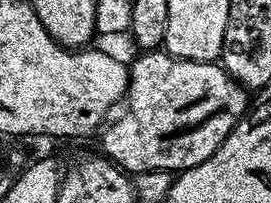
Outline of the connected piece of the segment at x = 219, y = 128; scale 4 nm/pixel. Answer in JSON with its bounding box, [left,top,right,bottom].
[100,49,251,173]

